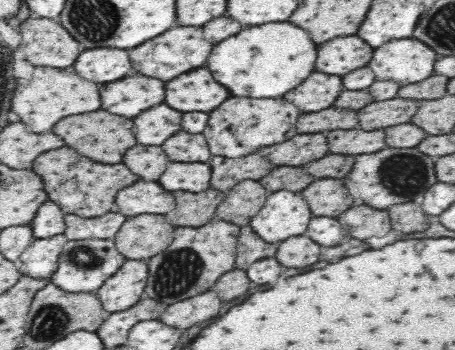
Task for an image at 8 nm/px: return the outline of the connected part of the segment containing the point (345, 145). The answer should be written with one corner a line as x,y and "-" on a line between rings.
336,129
326,133
328,145
332,153
342,155
362,155
362,153
376,153
386,147
384,129
376,131
362,131
362,129

